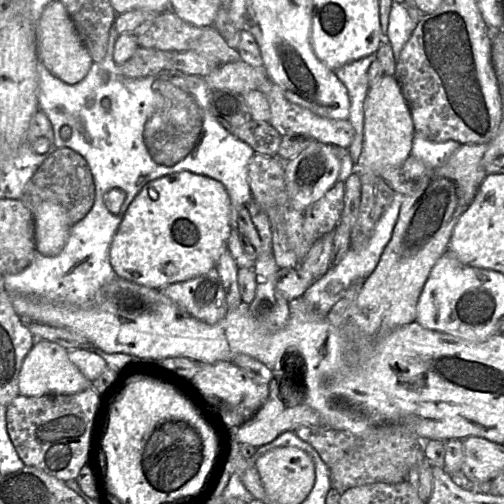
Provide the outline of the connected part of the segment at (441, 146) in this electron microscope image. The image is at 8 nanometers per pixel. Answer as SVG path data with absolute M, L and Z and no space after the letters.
M414 131L411 155L430 168L437 168L446 162L461 144L457 141L429 141Z

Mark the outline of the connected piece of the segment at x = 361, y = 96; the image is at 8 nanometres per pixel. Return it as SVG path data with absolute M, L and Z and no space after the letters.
M375 55L348 63L335 71L337 78L346 87L349 100L349 120L354 128L354 139L348 151L355 163L361 154L364 141L364 104L369 91L368 70Z

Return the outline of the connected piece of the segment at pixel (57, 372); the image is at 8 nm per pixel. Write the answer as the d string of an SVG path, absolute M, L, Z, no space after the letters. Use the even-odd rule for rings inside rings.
M36 339L19 373L19 395L39 397L49 394L75 394L89 388L91 382L69 360L68 351L55 342Z

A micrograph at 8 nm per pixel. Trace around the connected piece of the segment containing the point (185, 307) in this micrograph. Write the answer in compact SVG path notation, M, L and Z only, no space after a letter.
M216 267L193 279L173 283L162 292L185 313L210 325L228 312L225 289Z

